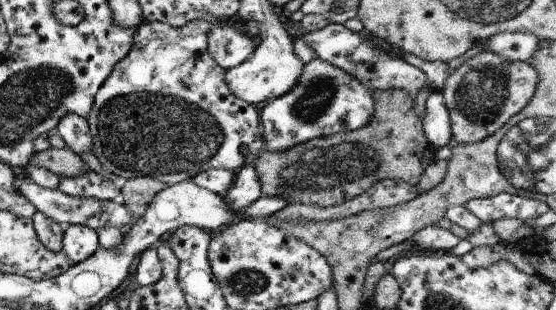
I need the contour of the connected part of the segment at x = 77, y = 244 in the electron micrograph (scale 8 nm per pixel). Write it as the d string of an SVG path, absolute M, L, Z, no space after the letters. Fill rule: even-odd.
M73 224L64 229L62 249L73 264L85 261L100 246L97 232L90 227Z

